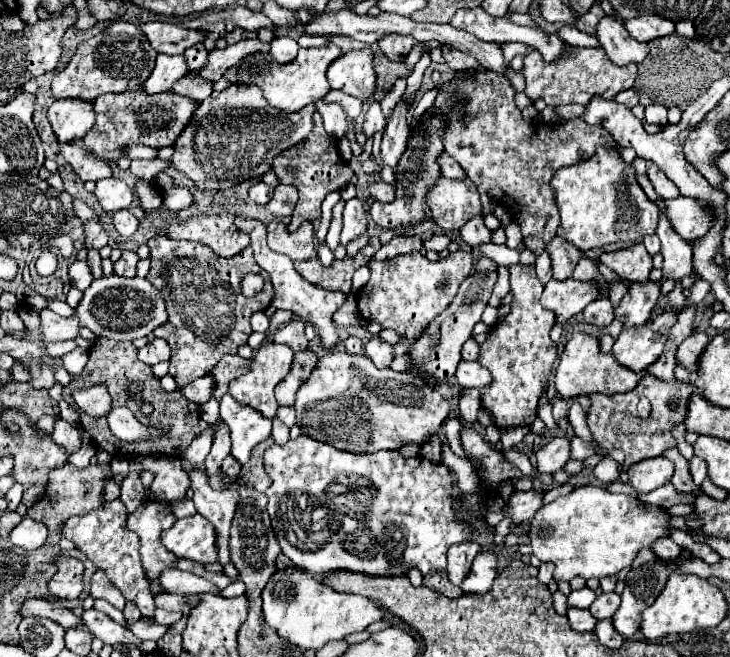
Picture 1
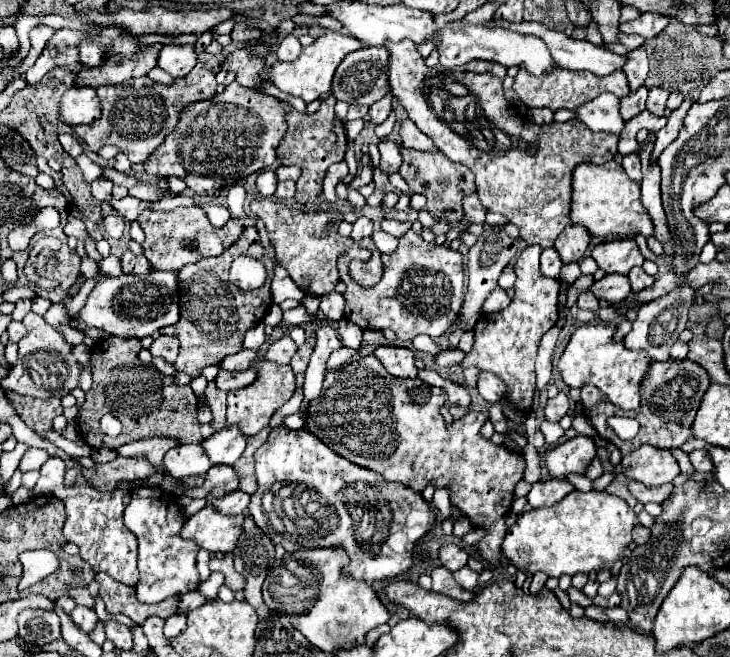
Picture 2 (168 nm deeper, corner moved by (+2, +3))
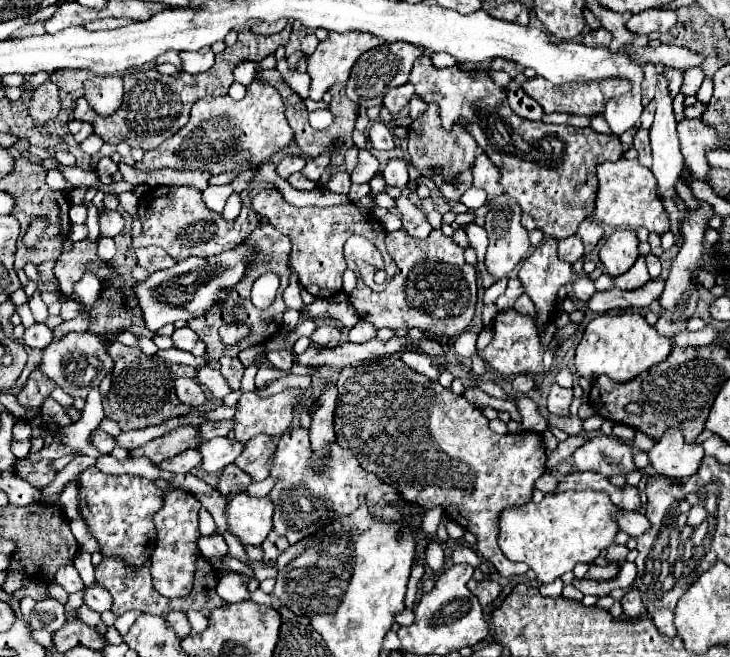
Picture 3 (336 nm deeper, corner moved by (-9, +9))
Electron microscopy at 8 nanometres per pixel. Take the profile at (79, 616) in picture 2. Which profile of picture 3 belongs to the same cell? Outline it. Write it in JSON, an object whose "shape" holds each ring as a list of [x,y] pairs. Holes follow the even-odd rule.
{"shape":[[[93,586],[89,590],[85,590],[85,604],[95,610],[95,612],[105,612],[111,608],[113,600],[111,600],[111,594],[103,588],[103,586]]]}

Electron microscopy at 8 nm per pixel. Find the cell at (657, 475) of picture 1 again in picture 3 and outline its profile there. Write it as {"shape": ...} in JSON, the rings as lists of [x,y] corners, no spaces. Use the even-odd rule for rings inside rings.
{"shape":[[[679,430],[665,432],[649,450],[649,462],[657,474],[669,478],[693,476],[703,460],[701,444],[687,444]]]}

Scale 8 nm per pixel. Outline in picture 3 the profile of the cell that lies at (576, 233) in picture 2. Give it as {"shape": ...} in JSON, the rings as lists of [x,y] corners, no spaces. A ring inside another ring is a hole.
{"shape":[[[587,218],[587,220],[583,220],[583,222],[579,224],[579,228],[577,228],[577,236],[583,240],[585,254],[589,254],[589,252],[597,246],[597,242],[601,240],[601,236],[603,236],[603,228],[601,228],[601,224],[595,224],[591,218]]]}

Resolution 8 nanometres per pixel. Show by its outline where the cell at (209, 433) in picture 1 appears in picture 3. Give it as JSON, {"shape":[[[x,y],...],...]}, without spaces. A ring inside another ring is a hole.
{"shape":[[[191,448],[191,450],[181,452],[179,456],[173,456],[173,460],[165,460],[165,464],[161,464],[159,468],[179,474],[179,472],[189,472],[189,470],[201,466],[201,460],[203,460],[201,452],[197,448]]]}

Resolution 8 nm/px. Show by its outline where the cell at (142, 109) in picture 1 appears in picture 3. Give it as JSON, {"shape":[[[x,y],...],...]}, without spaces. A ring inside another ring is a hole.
{"shape":[[[287,20],[287,26],[281,32],[273,34],[273,36],[257,36],[249,28],[241,30],[237,44],[229,46],[221,54],[217,54],[215,64],[207,72],[201,72],[201,74],[179,72],[177,76],[165,76],[165,74],[157,72],[155,68],[135,70],[131,74],[125,74],[123,76],[123,82],[125,82],[123,104],[113,116],[107,116],[107,118],[97,116],[89,108],[85,98],[79,98],[75,102],[73,116],[77,120],[89,122],[93,126],[95,134],[99,138],[103,138],[103,142],[111,142],[111,144],[127,142],[131,148],[153,150],[163,140],[173,136],[183,124],[187,124],[189,110],[199,98],[203,98],[203,96],[225,96],[227,94],[229,86],[233,84],[233,68],[241,60],[263,60],[265,56],[273,54],[279,46],[285,46],[289,42],[291,28],[293,28],[293,20]]]}

